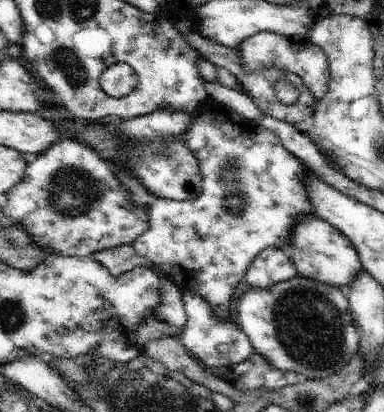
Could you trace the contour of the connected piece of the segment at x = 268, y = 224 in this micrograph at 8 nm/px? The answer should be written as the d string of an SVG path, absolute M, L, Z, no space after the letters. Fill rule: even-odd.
M207 97L193 112L191 127L183 133L182 138L187 147L195 154L202 171L202 193L195 201L171 201L158 198L149 211L149 229L132 243L137 255L151 261L151 265L159 267L171 283L180 288L201 295L213 309L219 319L230 320L230 306L234 292L245 274L251 261L263 249L276 247L283 249L291 239L291 229L303 221L303 217L315 215L315 205L311 205L311 197L307 197L307 181L303 181L305 173L309 179L309 170L304 162L291 154L282 144L277 134L264 128L255 120L245 118L231 107L218 104ZM237 181L240 194L245 201L241 214L235 209L227 209L225 199L232 194Z

